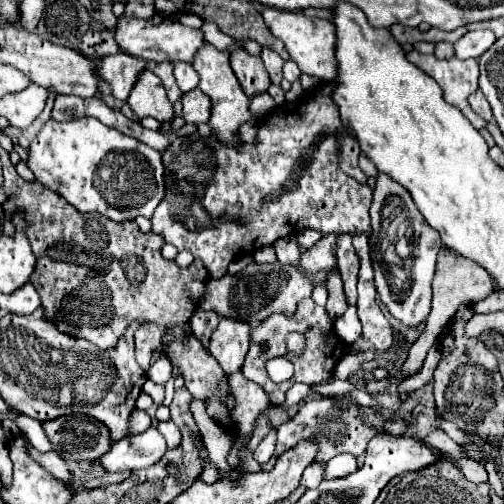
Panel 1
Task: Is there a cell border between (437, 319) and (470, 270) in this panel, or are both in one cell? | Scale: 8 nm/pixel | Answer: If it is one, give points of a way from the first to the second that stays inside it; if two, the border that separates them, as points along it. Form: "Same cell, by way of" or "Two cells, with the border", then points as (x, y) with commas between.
Same cell, by way of (457, 292)

